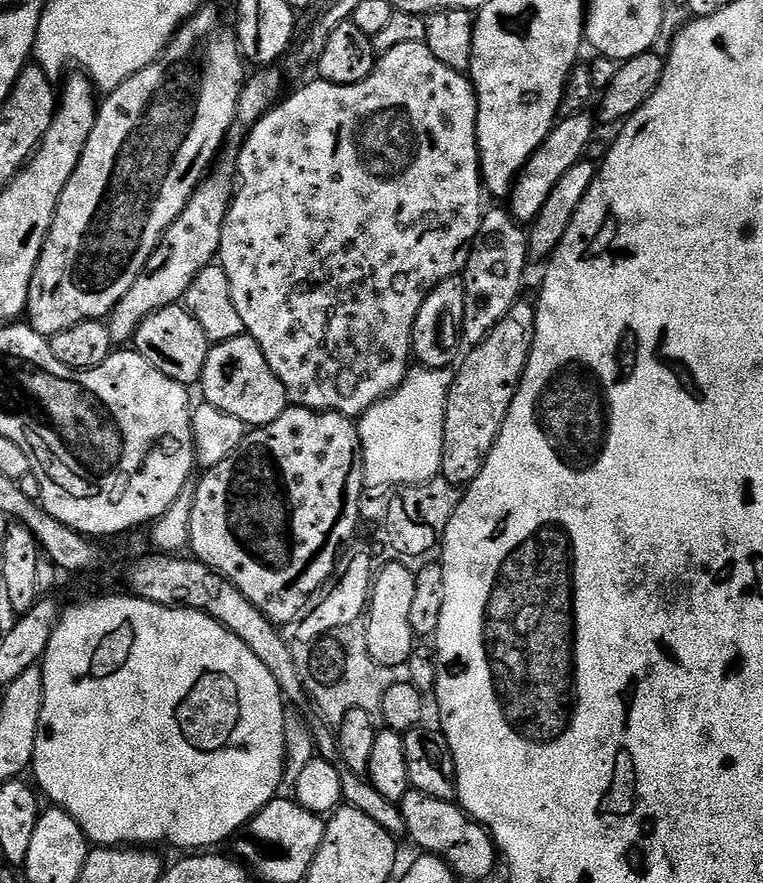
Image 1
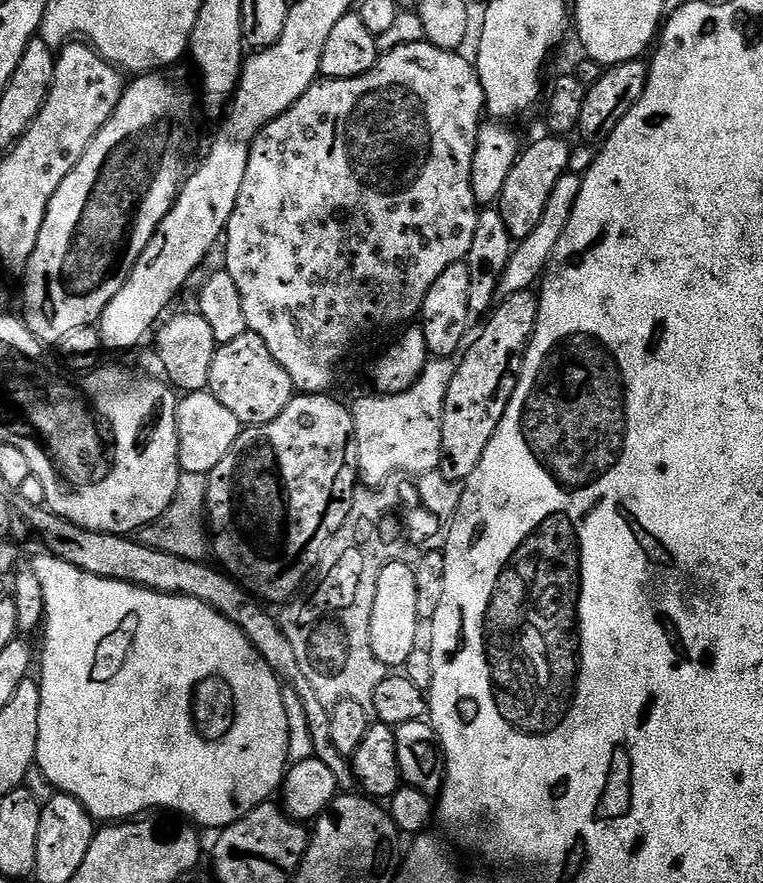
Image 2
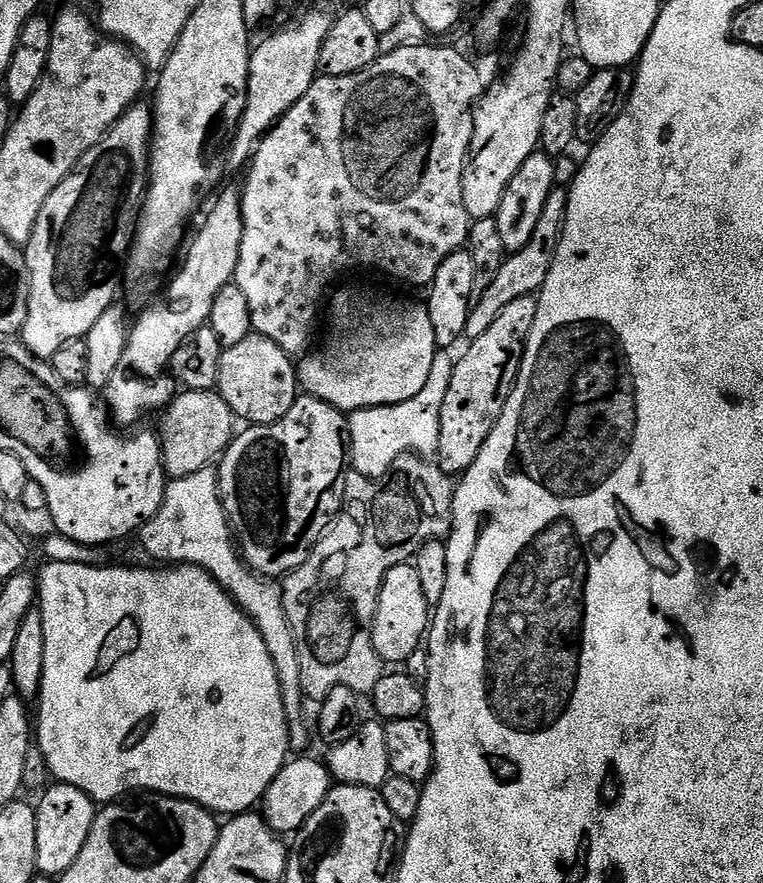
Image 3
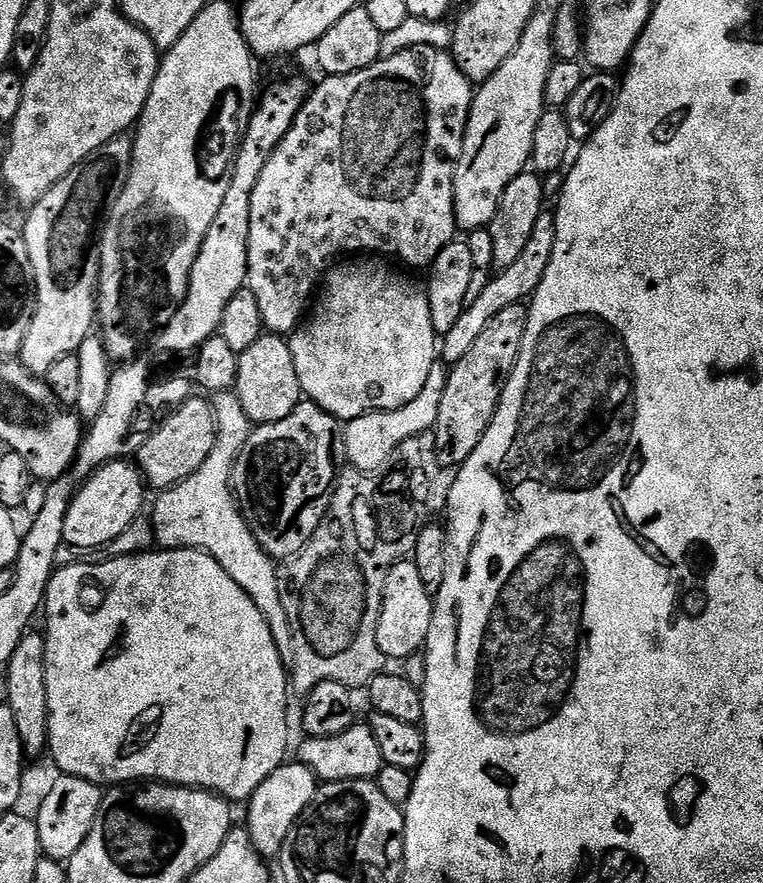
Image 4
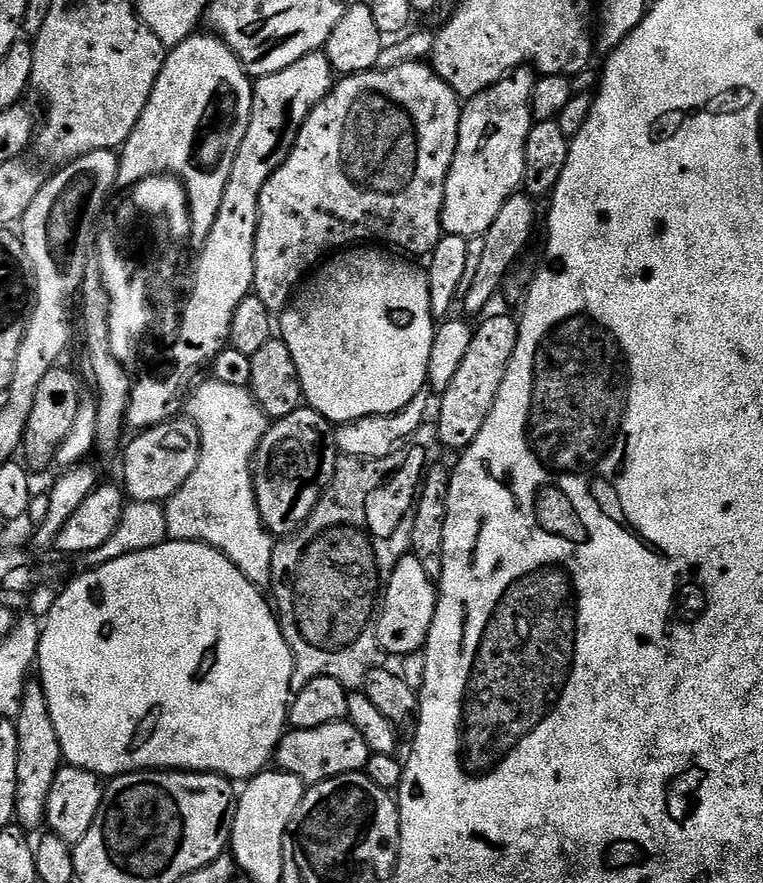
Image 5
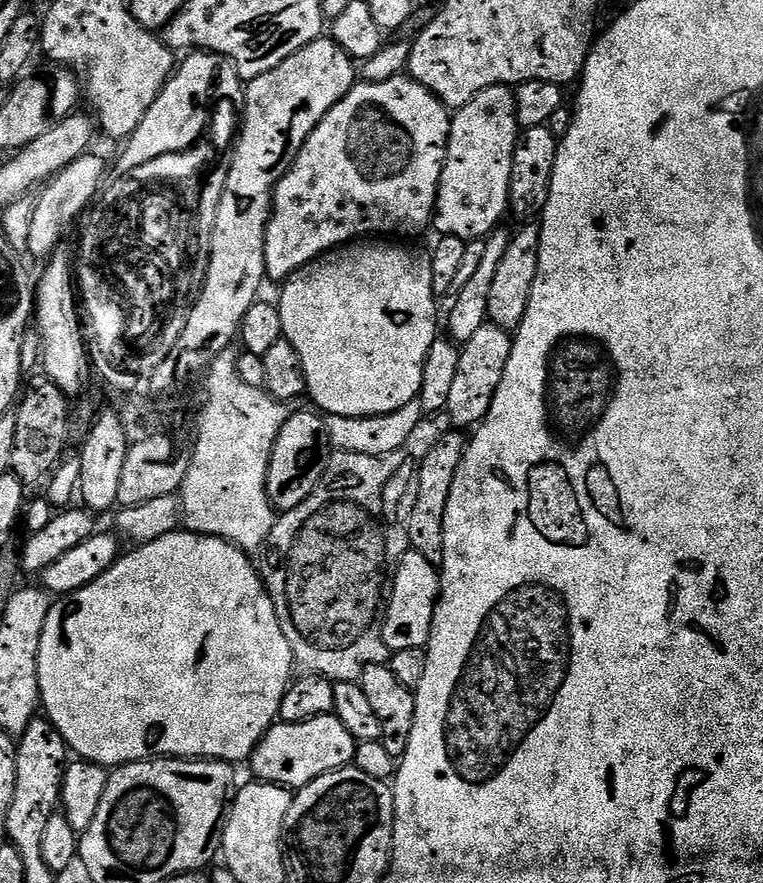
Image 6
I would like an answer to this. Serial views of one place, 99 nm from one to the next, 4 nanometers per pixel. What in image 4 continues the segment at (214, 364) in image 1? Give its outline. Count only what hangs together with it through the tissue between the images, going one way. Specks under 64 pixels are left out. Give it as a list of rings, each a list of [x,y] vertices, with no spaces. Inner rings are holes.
[[[265,334],[250,346],[250,350],[239,353],[238,378],[234,389],[246,418],[259,426],[270,422],[282,422],[300,403],[302,393],[298,382],[298,370],[294,370],[294,354],[288,340],[275,334]]]

